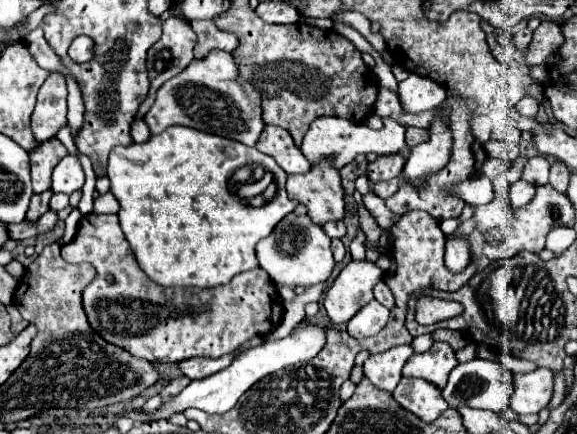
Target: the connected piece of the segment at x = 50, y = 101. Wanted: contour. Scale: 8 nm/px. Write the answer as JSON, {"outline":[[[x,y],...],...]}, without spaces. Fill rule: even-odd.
{"outline":[[[50,71],[40,87],[38,105],[32,113],[32,133],[36,141],[52,139],[56,131],[66,125],[66,95],[66,77],[58,71]]]}

